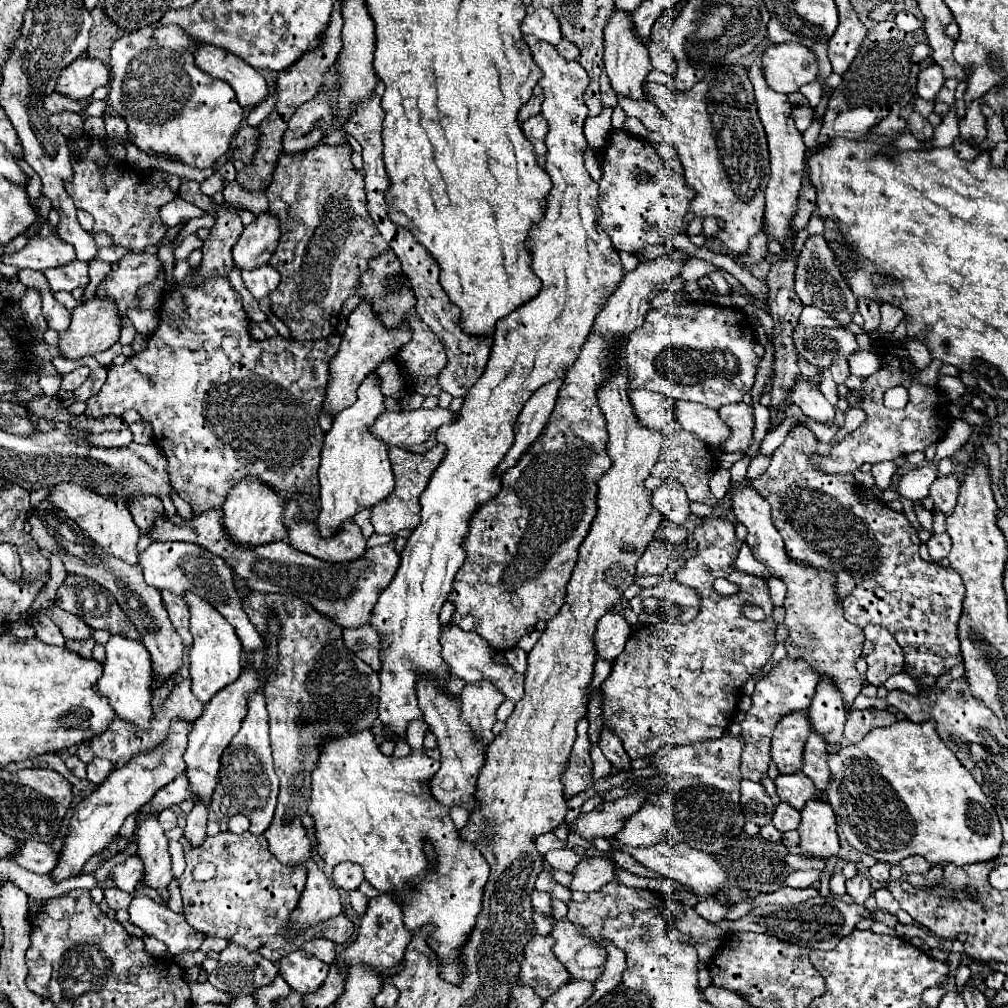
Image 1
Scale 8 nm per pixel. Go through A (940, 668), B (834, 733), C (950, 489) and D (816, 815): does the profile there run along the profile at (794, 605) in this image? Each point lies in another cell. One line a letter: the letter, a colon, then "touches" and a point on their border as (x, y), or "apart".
A: touches (782, 536)
B: touches (837, 688)
C: apart
D: apart

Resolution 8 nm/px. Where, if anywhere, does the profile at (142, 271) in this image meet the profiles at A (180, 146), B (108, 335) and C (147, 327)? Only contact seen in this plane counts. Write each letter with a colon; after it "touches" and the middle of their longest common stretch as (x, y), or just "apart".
A: apart
B: touches (117, 310)
C: touches (129, 318)

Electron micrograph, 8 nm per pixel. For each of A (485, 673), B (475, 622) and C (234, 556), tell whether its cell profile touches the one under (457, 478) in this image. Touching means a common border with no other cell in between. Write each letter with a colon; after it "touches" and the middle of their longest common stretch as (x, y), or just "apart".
A: touches (440, 652)
B: touches (592, 325)
C: touches (385, 587)

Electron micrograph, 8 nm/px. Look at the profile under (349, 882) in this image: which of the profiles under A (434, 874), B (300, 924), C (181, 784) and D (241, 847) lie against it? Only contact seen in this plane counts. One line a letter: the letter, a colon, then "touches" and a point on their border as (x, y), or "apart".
A: touches (355, 864)
B: touches (335, 885)
C: apart
D: apart

